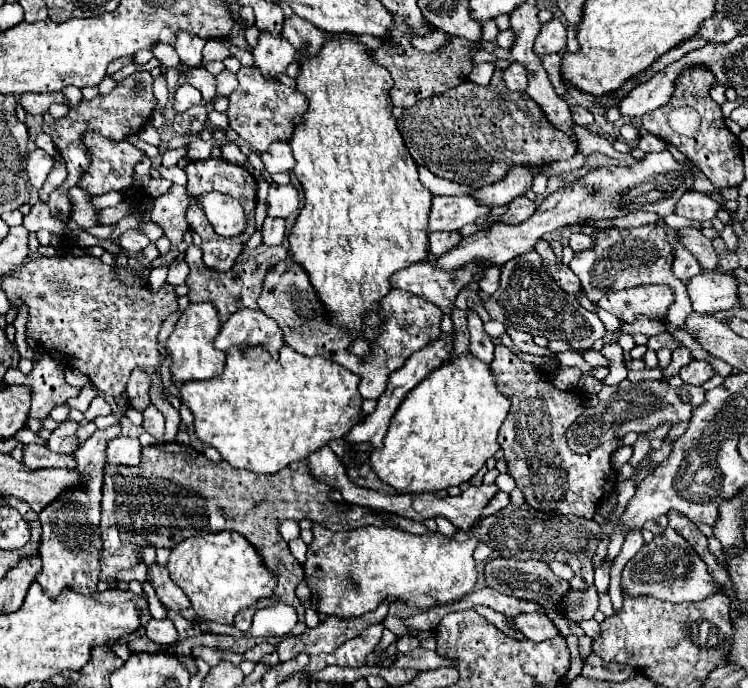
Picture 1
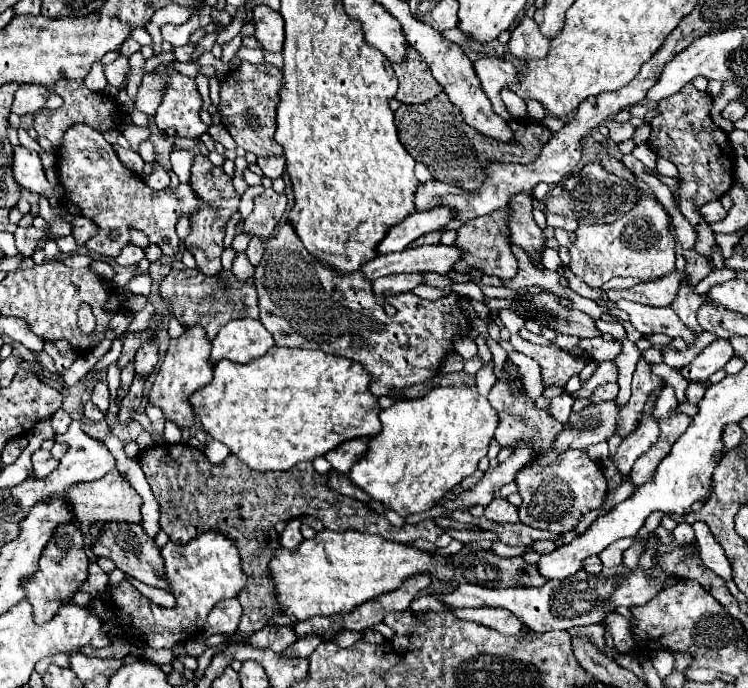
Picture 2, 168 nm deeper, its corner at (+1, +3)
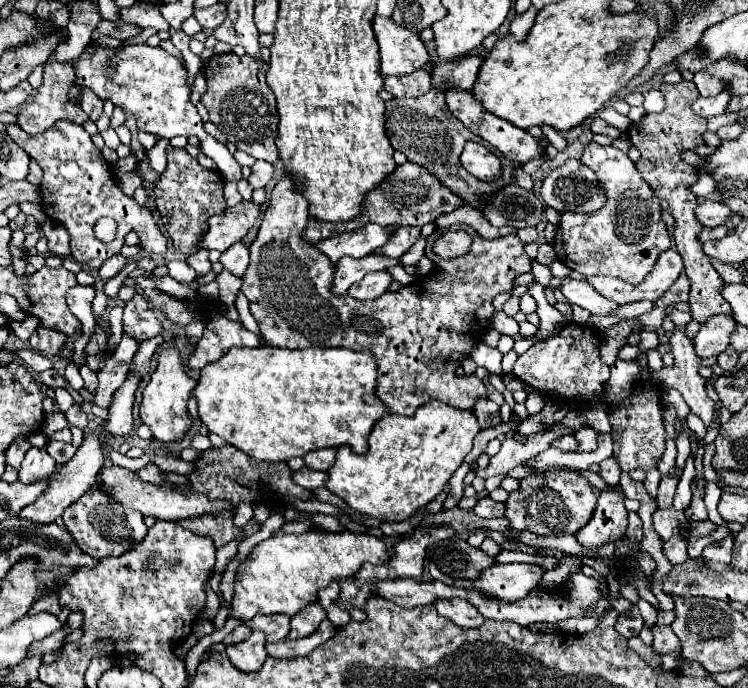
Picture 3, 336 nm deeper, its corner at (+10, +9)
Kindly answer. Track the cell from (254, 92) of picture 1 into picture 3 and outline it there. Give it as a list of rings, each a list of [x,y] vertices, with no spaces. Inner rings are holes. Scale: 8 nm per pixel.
[[[226,53],[226,55],[214,55],[204,63],[204,77],[208,83],[208,91],[202,97],[202,105],[210,113],[210,121],[220,127],[220,131],[226,135],[230,143],[236,145],[236,149],[252,155],[254,159],[264,159],[268,163],[278,161],[278,151],[274,145],[276,137],[276,125],[278,125],[278,113],[276,113],[276,99],[272,91],[268,89],[264,77],[268,71],[268,63],[260,59],[252,59],[250,55],[238,57],[236,53]]]

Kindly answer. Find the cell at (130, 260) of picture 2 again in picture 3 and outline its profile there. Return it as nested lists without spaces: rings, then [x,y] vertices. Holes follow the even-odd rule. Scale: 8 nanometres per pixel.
[[[118,253],[118,255],[110,257],[110,259],[100,267],[100,273],[98,273],[98,275],[100,275],[102,279],[110,279],[110,277],[114,277],[124,265],[126,265],[126,257]]]

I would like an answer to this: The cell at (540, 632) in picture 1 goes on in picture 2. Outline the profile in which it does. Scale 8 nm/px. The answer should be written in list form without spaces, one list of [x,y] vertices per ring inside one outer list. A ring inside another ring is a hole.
[[[475,607],[475,609],[453,609],[451,613],[457,619],[485,625],[503,635],[513,635],[521,629],[521,621],[515,621],[513,613],[505,613],[505,609],[477,609]]]

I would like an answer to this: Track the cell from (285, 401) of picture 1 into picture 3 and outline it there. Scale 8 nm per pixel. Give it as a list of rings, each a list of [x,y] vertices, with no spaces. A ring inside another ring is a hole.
[[[260,345],[256,349],[232,347],[222,359],[208,363],[200,371],[200,379],[198,379],[198,385],[192,391],[192,395],[198,401],[200,419],[208,427],[210,433],[220,435],[230,445],[234,445],[236,449],[244,451],[248,457],[254,457],[258,461],[288,461],[292,457],[304,457],[308,451],[316,451],[322,447],[340,447],[340,445],[350,445],[356,453],[366,453],[368,435],[370,435],[376,419],[382,419],[388,413],[384,403],[376,397],[374,387],[376,387],[376,363],[374,363],[372,355],[368,355],[368,353],[358,353],[358,351],[350,351],[350,349],[280,349],[280,347]]]

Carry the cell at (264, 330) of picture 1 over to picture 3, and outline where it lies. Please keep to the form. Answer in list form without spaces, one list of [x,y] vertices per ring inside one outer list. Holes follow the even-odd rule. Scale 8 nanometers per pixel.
[[[214,317],[206,323],[204,335],[190,357],[192,369],[202,369],[206,363],[218,361],[230,347],[260,347],[260,335],[248,331],[240,321],[228,317]]]

